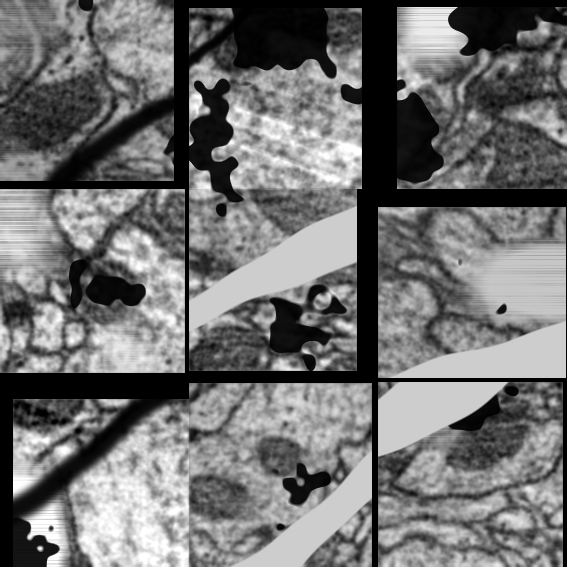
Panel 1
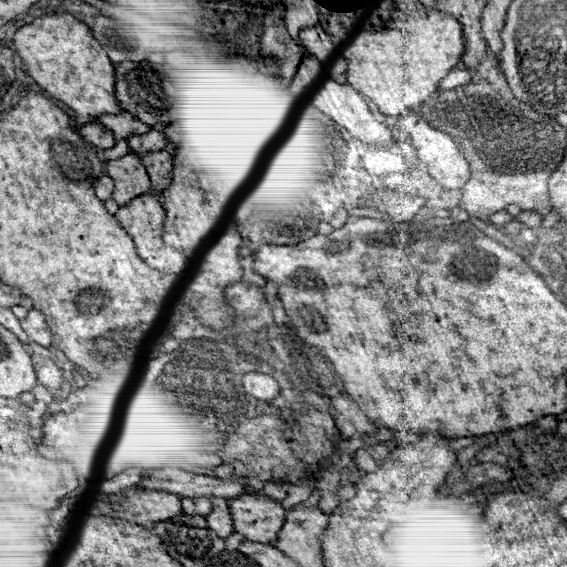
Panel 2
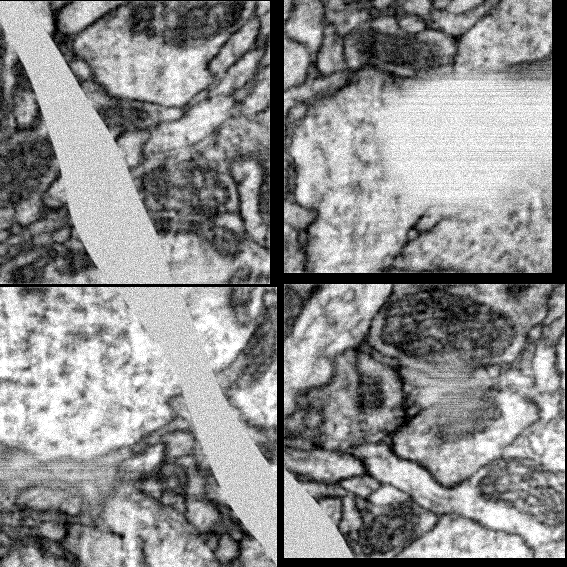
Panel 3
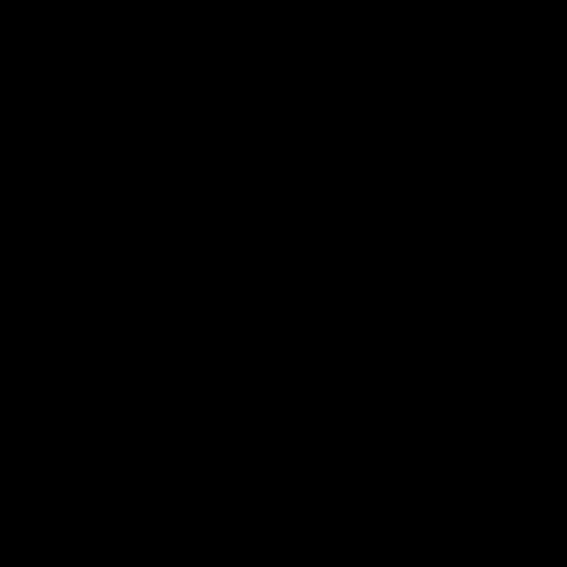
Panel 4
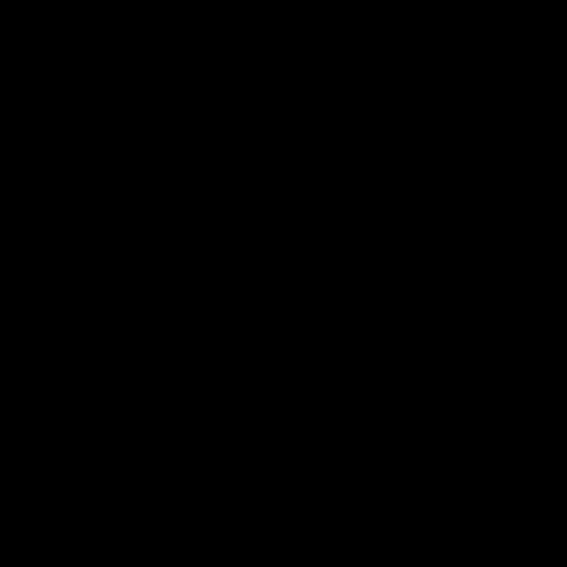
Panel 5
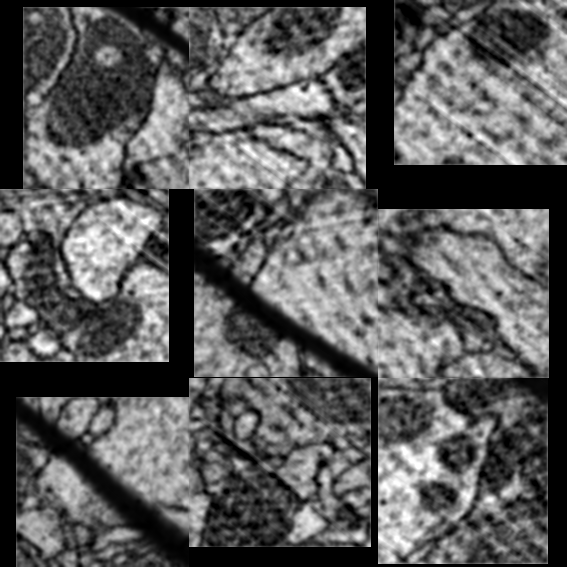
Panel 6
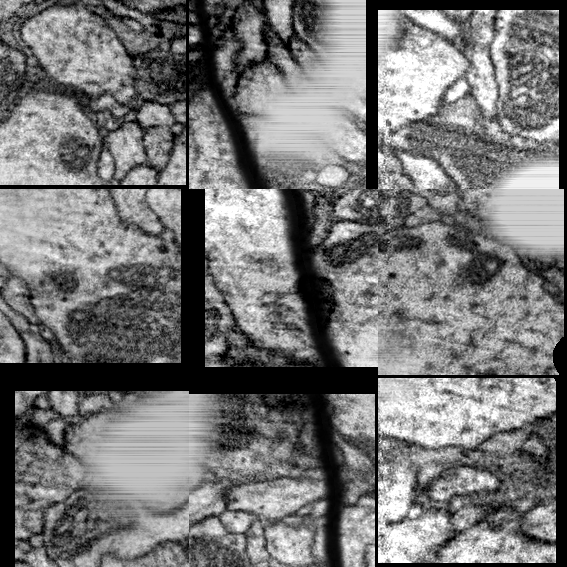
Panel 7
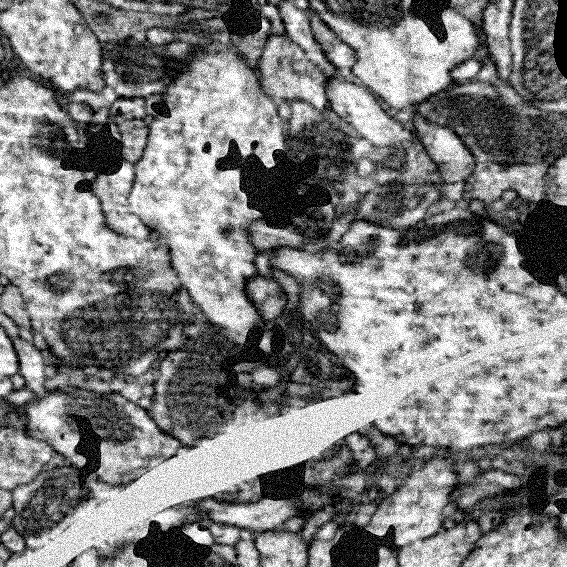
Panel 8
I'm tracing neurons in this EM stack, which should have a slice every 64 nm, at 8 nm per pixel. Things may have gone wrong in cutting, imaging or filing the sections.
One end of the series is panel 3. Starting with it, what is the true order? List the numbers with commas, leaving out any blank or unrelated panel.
3, 7, 8, 2, 1, 6

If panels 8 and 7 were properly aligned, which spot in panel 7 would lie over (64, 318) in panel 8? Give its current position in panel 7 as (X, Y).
(73, 310)

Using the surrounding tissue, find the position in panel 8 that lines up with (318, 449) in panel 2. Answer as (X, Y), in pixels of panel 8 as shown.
(339, 476)

